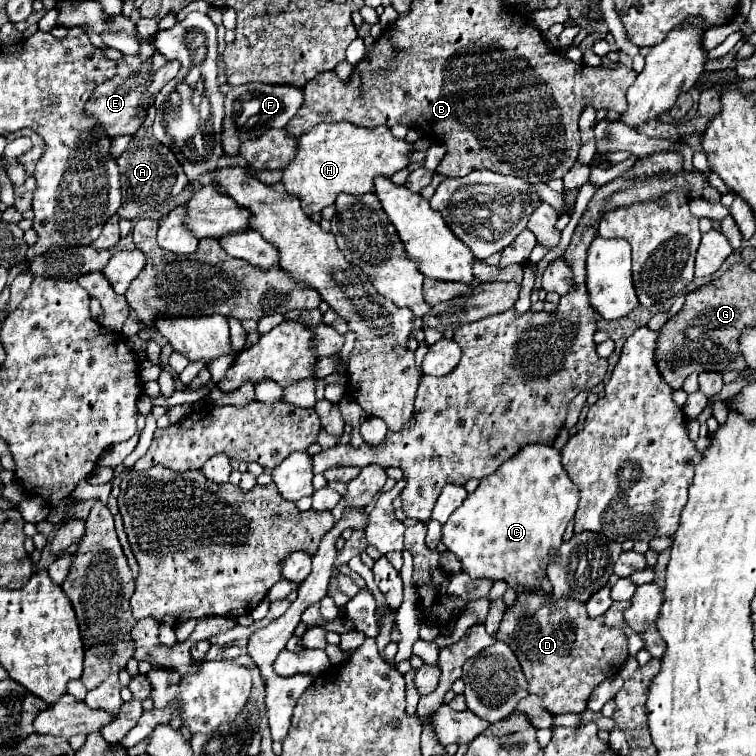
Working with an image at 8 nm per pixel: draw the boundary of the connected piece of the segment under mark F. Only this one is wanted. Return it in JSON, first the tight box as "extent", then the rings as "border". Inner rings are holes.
{"extent":[222,82,304,156],"border":[[[248,82],[240,86],[232,84],[222,84],[222,94],[224,94],[224,108],[226,108],[226,118],[224,118],[224,132],[222,132],[222,144],[224,152],[228,156],[238,156],[238,148],[246,140],[256,140],[260,138],[266,130],[272,128],[284,128],[286,122],[298,112],[298,108],[304,102],[302,88],[292,86],[292,84],[264,84],[264,82]]]}

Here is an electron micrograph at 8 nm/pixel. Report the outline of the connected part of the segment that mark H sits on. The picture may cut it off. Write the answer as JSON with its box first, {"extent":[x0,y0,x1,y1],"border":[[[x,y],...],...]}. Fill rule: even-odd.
{"extent":[282,122,432,216],"border":[[[350,122],[316,124],[312,130],[304,132],[296,142],[296,156],[282,170],[282,184],[290,196],[296,196],[302,202],[302,210],[308,216],[322,212],[326,206],[332,206],[340,192],[374,192],[374,176],[392,176],[394,172],[408,166],[410,150],[425,152],[432,144],[427,138],[421,138],[414,143],[396,140],[390,134],[390,128],[386,126],[362,128],[352,126]]]}

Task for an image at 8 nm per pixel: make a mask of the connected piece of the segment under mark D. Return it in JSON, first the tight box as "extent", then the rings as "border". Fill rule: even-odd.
{"extent":[496,590,630,716],"border":[[[544,590],[520,592],[516,596],[516,602],[508,606],[504,612],[500,628],[496,632],[496,640],[502,640],[512,648],[528,680],[530,694],[538,694],[546,710],[550,710],[556,716],[566,712],[584,712],[592,690],[606,678],[618,674],[628,658],[628,636],[622,630],[624,610],[628,606],[630,602],[612,602],[612,606],[602,616],[590,618],[586,614],[586,604],[576,602],[572,598],[554,600],[552,594]]]}

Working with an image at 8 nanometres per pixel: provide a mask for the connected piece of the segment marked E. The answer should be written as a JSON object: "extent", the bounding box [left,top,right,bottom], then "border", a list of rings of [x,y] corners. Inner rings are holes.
{"extent":[86,18,166,138],"border":[[[140,18],[136,22],[136,30],[140,34],[140,50],[134,56],[122,56],[122,60],[116,62],[116,76],[112,80],[106,80],[98,84],[86,104],[86,112],[98,120],[102,126],[102,132],[110,138],[120,136],[120,134],[134,134],[146,118],[146,106],[142,104],[142,96],[148,92],[148,86],[152,84],[152,74],[166,64],[166,58],[154,48],[154,34],[160,30],[158,28],[160,20],[158,18]]]}

